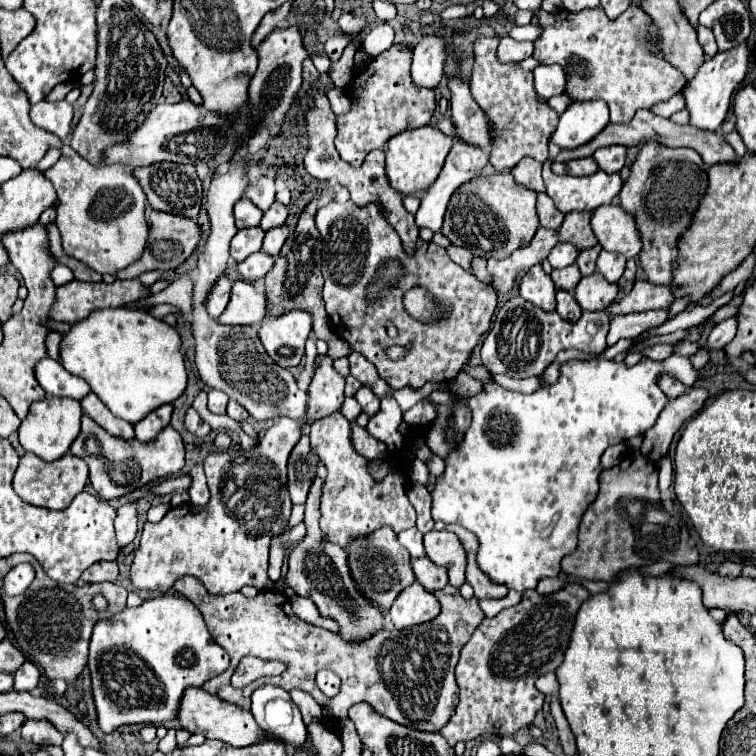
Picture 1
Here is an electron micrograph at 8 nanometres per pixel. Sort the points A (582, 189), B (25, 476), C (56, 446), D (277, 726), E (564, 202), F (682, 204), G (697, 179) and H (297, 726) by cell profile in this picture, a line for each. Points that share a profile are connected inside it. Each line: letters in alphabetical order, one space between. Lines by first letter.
A E
B
C
D H
F G

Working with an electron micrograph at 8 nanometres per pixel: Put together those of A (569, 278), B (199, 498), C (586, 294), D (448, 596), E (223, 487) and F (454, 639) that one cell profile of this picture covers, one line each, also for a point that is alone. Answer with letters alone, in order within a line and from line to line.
A
B
C
D F
E

